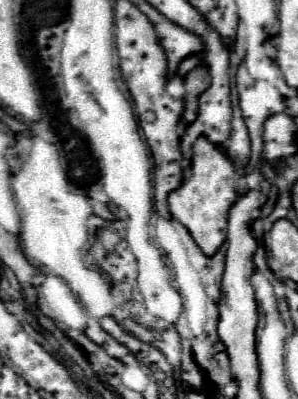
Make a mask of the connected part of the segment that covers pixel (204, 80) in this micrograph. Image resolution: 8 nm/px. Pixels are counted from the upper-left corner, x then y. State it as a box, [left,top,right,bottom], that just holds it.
[183,66,211,122]

